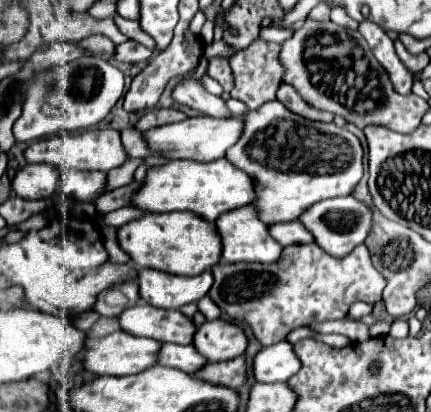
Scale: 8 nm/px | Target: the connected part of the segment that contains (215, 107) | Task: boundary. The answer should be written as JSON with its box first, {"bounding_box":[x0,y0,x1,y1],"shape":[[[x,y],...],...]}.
{"bounding_box":[174,57,232,119],"shape":[[[202,57],[200,59],[200,65],[196,67],[196,71],[186,77],[186,81],[182,81],[176,89],[174,89],[174,99],[182,105],[188,105],[208,117],[220,117],[220,119],[226,119],[226,117],[232,117],[232,113],[228,111],[228,107],[224,105],[224,101],[216,95],[210,95],[202,89],[202,85],[198,83],[198,79],[206,75],[206,59]]]}

